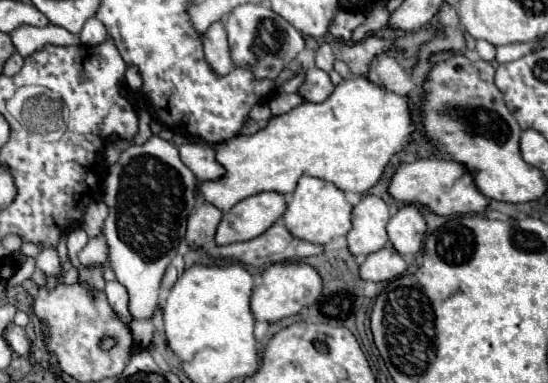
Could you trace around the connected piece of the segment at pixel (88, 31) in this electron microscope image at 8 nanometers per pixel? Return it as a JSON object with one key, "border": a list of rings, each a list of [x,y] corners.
{"border":[[[95,17],[86,21],[80,32],[80,43],[84,46],[96,46],[107,39],[107,29]]]}

